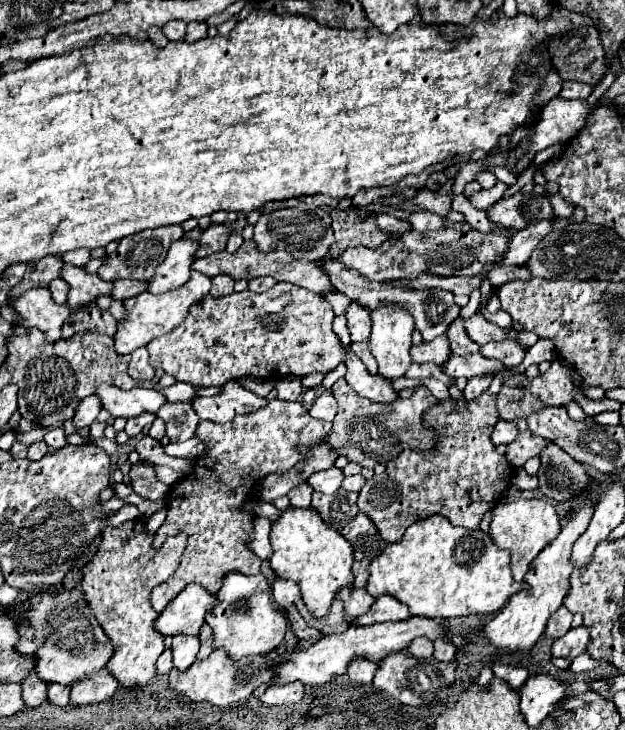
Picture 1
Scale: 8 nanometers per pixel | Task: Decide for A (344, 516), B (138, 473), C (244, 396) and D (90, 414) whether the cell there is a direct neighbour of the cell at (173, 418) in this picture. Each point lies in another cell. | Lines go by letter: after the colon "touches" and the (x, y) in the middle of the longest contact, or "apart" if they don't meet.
A: apart
B: apart
C: touches (195, 411)
D: apart

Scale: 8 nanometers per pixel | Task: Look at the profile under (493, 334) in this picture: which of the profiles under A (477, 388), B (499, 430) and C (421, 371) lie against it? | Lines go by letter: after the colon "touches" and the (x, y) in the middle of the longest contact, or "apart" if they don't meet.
A: apart
B: apart
C: apart

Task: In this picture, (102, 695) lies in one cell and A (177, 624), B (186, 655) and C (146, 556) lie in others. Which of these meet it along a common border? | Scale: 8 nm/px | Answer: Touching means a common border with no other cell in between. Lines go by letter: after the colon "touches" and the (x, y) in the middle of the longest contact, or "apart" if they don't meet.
A: apart
B: apart
C: touches (113, 676)

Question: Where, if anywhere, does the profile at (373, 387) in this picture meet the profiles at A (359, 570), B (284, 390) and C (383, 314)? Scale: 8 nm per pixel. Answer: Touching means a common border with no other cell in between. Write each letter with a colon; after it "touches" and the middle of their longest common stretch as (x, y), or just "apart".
A: apart
B: apart
C: touches (384, 377)

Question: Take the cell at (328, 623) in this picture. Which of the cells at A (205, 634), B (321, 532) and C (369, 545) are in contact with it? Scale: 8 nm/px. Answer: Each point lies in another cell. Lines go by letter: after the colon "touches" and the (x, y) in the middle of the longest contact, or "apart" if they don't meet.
A: apart
B: touches (314, 615)
C: apart

